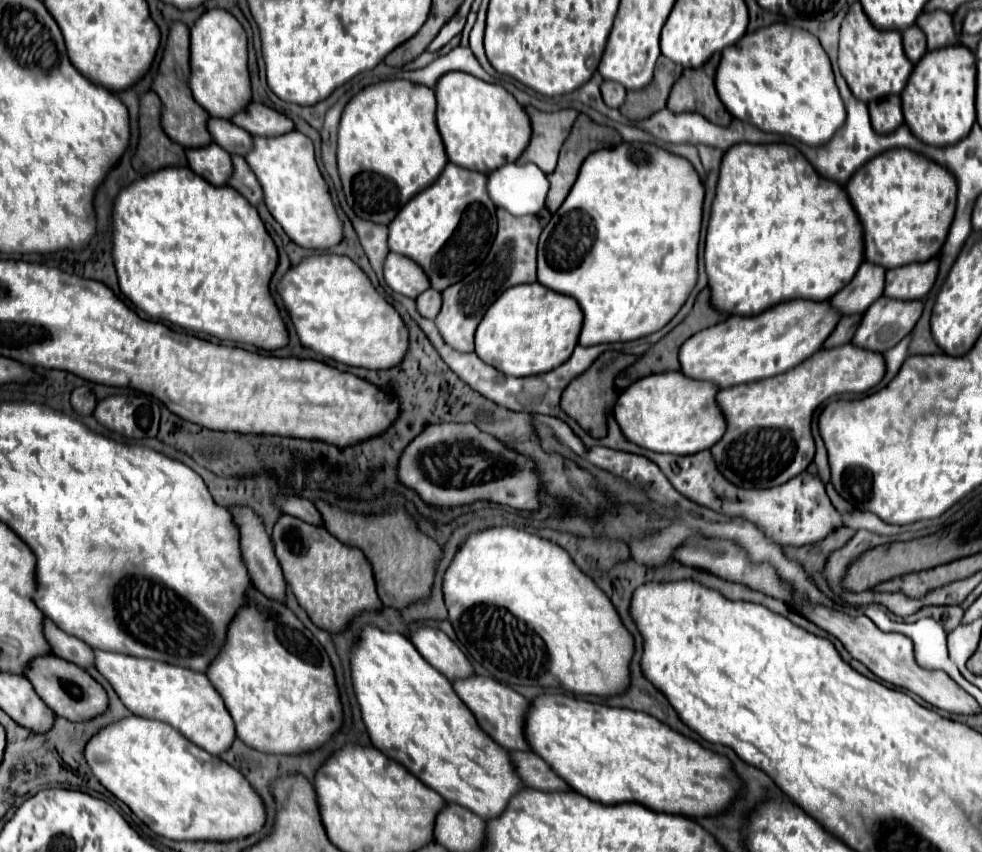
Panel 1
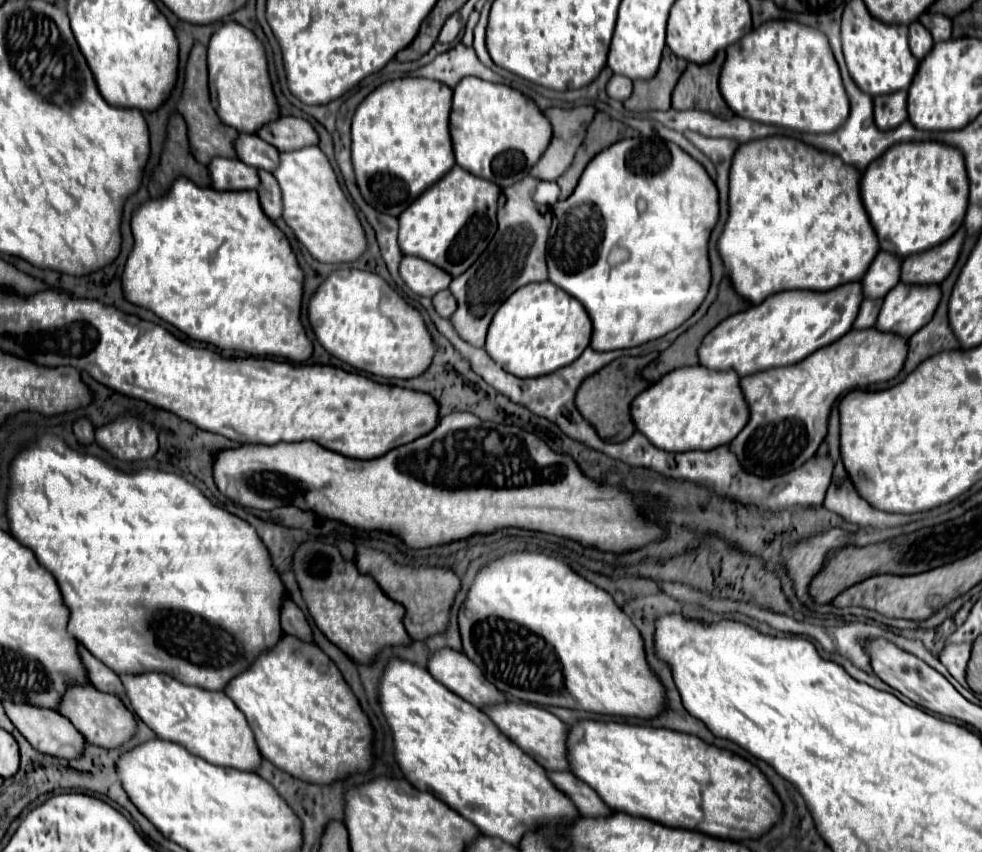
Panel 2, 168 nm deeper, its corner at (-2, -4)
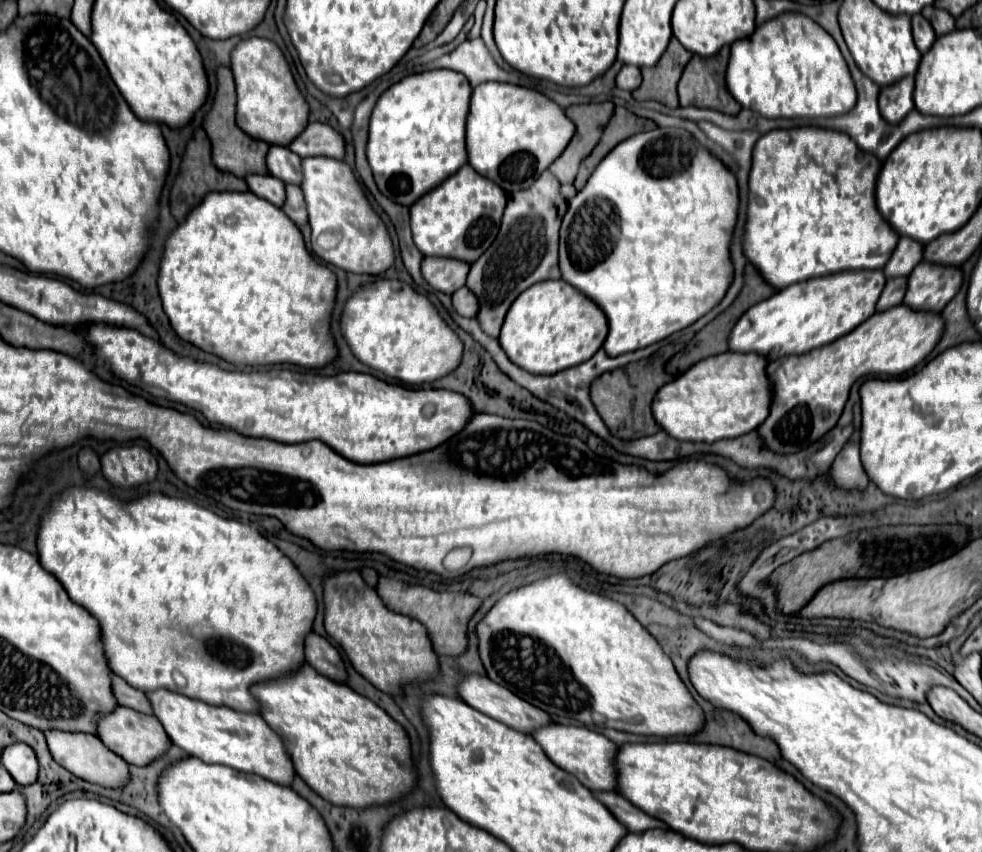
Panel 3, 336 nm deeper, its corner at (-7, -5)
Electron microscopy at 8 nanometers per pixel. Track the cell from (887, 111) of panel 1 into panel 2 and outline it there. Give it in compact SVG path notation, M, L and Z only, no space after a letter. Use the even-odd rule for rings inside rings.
M894 91L894 95L874 97L874 119L882 131L894 129L908 119L906 115L906 91Z

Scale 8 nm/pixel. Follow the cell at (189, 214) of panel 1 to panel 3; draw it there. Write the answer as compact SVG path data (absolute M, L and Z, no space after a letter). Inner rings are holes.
M209 192L195 208L191 208L185 216L185 220L167 236L165 246L163 246L163 256L159 264L159 276L157 276L157 288L161 296L161 304L167 316L171 316L171 326L177 332L177 336L185 342L195 344L197 348L217 354L219 358L231 362L231 364L247 364L247 366L267 366L267 364L297 364L303 368L319 368L331 362L337 354L335 342L329 332L329 314L335 302L335 288L337 288L337 278L335 274L313 262L311 254L305 248L303 236L299 228L269 200L263 200L255 196L253 192ZM227 218L235 218L235 226L227 226Z

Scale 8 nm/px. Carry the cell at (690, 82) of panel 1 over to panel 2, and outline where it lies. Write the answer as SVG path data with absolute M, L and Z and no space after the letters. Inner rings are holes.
M720 51L710 63L696 65L688 63L686 71L682 73L674 93L672 93L672 107L682 109L702 109L722 119L734 117L734 111L726 105L718 91L718 75L724 63L724 51Z

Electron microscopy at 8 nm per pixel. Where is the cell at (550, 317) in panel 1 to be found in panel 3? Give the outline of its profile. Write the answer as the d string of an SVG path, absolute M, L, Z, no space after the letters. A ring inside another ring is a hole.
M563 280L531 286L509 308L499 344L507 358L529 374L557 374L589 360L605 342L607 318L587 296Z

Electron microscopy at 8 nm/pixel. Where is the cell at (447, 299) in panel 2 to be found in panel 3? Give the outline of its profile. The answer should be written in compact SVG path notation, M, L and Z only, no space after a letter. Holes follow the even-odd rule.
M459 288L453 298L453 310L459 314L459 316L467 316L467 318L473 318L477 314L477 300L475 296L467 290L467 288Z

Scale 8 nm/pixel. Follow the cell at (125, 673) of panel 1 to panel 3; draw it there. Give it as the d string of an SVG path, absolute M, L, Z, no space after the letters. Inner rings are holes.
M171 690L147 692L147 700L171 742L183 748L189 756L197 756L207 764L223 764L235 770L259 774L277 784L291 784L295 776L293 764L283 750L281 738L265 724L259 714L247 714L227 706L211 706Z

